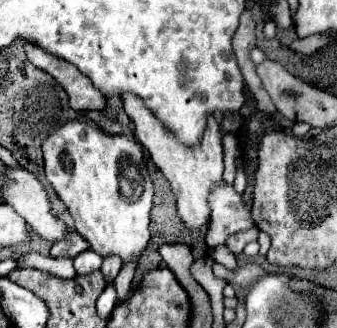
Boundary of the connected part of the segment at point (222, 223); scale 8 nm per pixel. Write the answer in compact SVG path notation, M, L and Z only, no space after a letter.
M221 180L221 184L211 190L211 222L205 236L207 246L213 248L217 244L225 244L227 236L251 226L251 212L241 202L241 196L231 184Z

